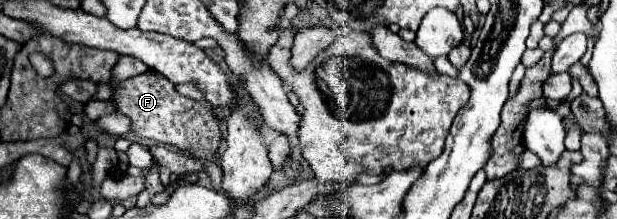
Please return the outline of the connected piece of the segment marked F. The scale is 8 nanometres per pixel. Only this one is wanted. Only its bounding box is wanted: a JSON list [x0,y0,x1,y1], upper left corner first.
[113,71,223,161]

